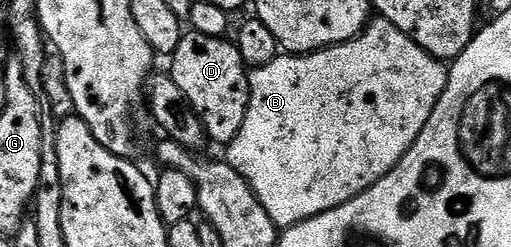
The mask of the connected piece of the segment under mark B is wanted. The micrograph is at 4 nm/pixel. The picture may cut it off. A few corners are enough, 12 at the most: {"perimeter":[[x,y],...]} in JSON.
{"perimeter":[[387,18],[249,71],[225,161],[279,228],[376,184],[446,87]]}

